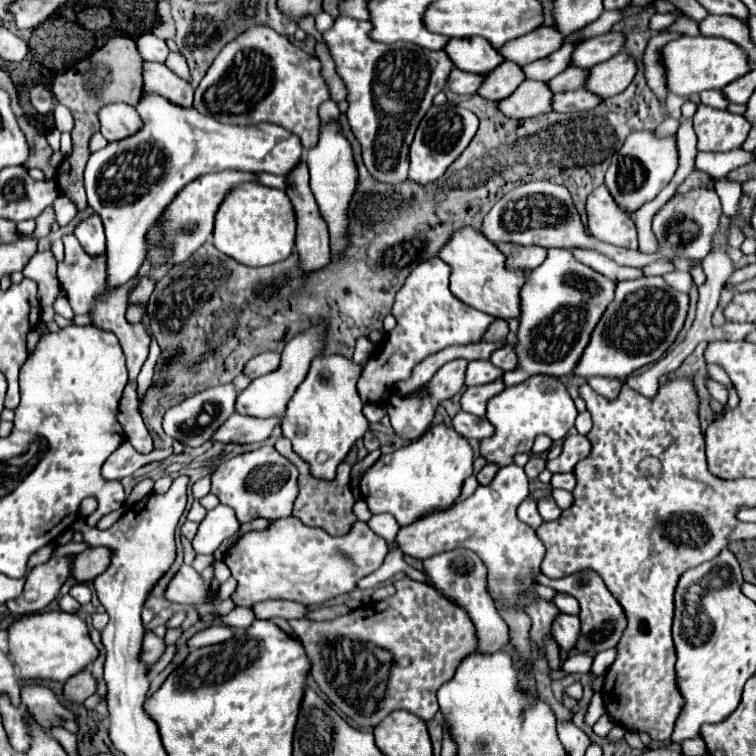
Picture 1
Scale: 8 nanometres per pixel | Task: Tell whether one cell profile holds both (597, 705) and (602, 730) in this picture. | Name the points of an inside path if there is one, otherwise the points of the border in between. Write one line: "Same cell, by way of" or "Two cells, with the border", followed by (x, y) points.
Two cells, with the border (593, 727), (595, 723), (600, 719), (600, 717), (603, 716), (603, 714), (605, 714), (606, 712)

